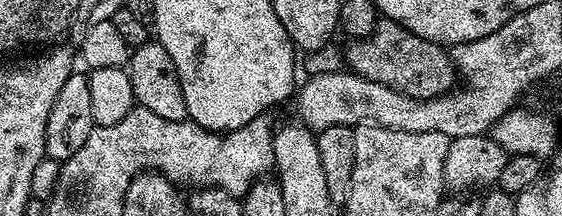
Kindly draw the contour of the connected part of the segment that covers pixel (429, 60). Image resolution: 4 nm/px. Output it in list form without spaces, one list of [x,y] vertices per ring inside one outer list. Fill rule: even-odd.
[[[379,20],[374,34],[351,40],[349,44],[346,49],[349,72],[372,83],[380,83],[392,91],[400,91],[400,95],[408,95],[412,99],[432,99],[442,97],[455,88],[453,56],[443,46],[420,39],[420,35],[412,35],[412,31],[400,23]]]

